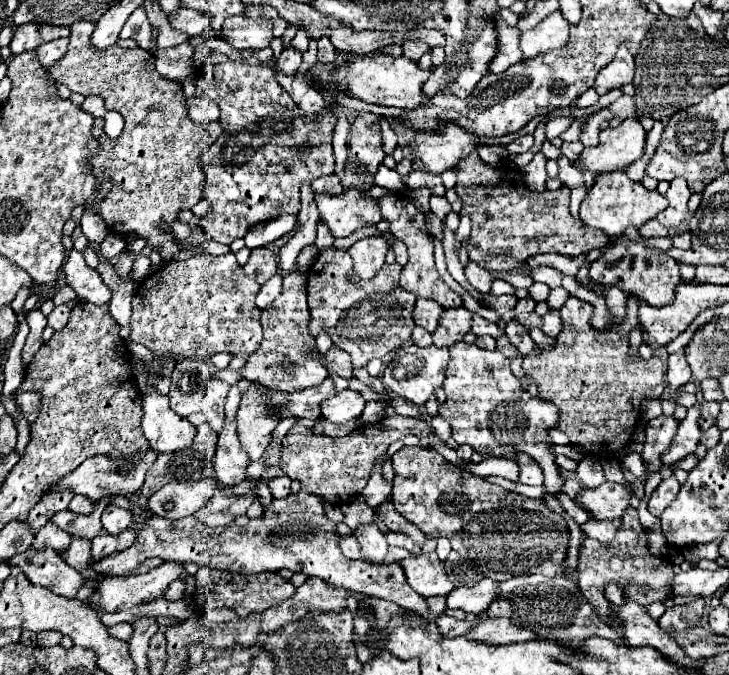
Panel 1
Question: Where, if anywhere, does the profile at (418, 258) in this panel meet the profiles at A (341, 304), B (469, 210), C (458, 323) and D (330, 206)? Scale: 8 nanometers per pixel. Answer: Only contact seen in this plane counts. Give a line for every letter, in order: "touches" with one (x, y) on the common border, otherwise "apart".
A: touches (404, 288)
B: apart
C: touches (454, 307)
D: touches (379, 209)

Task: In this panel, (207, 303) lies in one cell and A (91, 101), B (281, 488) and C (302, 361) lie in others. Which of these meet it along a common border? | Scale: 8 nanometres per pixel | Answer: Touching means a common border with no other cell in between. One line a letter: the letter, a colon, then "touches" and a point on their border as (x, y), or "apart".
A: apart
B: apart
C: touches (262, 335)

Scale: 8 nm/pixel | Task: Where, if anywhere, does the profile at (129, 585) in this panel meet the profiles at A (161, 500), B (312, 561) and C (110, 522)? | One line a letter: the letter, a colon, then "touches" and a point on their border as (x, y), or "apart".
A: apart
B: touches (115, 575)
C: apart

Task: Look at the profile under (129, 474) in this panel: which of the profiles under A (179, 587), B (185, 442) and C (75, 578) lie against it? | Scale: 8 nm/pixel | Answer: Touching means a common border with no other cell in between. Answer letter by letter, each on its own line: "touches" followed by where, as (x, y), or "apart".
A: apart
B: touches (153, 449)
C: apart

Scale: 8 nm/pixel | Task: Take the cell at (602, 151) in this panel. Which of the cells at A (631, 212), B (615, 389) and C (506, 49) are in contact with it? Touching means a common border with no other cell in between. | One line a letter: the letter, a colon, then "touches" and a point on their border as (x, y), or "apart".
A: touches (609, 172)
B: apart
C: apart

